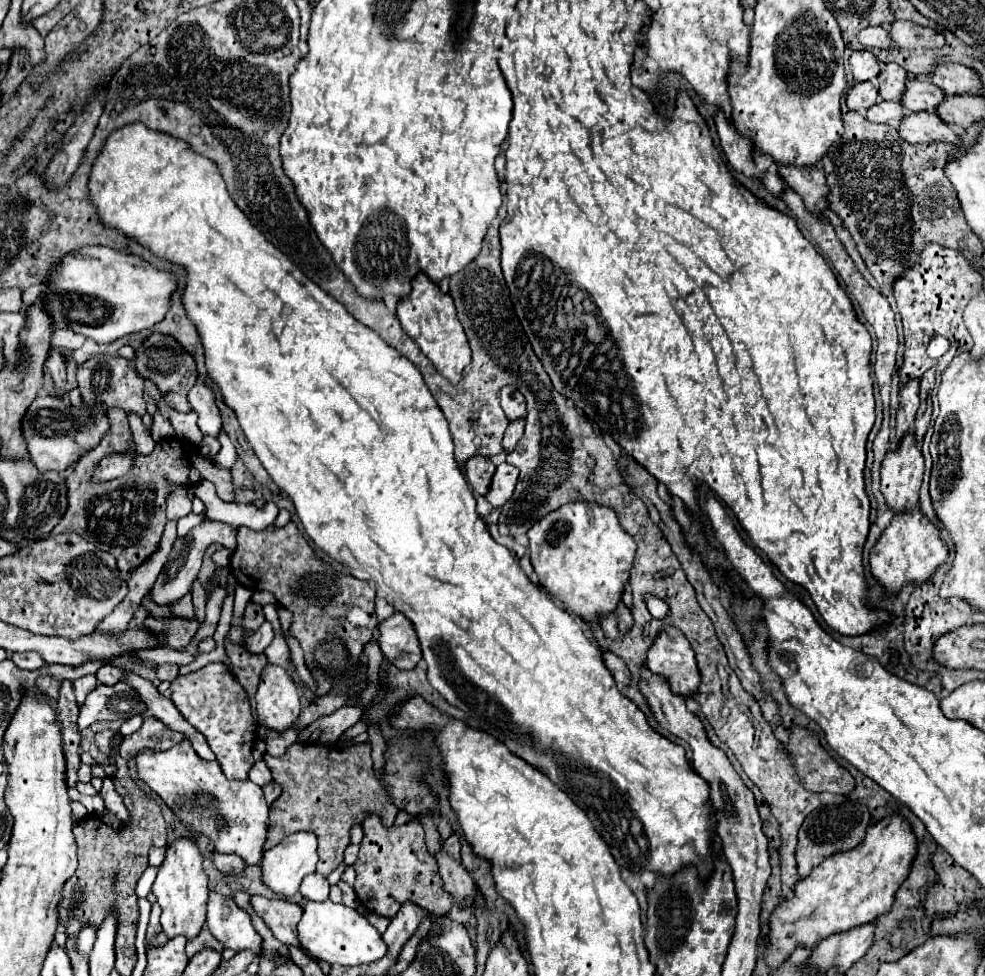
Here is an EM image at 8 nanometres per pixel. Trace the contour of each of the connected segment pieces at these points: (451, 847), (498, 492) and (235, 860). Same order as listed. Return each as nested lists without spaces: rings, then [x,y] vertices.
[[[451,834],[445,842],[443,848],[447,850],[447,854],[451,854],[455,860],[461,860],[461,844],[459,844],[459,834]]]
[[[499,464],[497,466],[497,472],[493,476],[493,482],[491,482],[491,488],[487,492],[487,500],[495,506],[495,508],[501,508],[513,494],[515,490],[515,484],[517,484],[517,478],[519,478],[519,470],[511,464]]]
[[[215,852],[213,854],[213,862],[215,862],[217,870],[221,870],[225,874],[239,874],[247,866],[243,862],[243,858],[239,858],[237,854],[219,854],[219,852]]]

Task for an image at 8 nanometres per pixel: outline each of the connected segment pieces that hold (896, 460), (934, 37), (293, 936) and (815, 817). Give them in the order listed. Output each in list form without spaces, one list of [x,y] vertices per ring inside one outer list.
[[[907,432],[895,448],[887,450],[887,454],[881,462],[881,492],[887,500],[887,504],[895,512],[913,512],[913,510],[917,510],[921,478],[923,478],[923,454],[917,448],[917,440],[915,440],[913,432]]]
[[[899,20],[891,24],[891,38],[899,48],[941,48],[945,44],[945,38],[941,32],[907,22],[907,20]]]
[[[253,896],[251,904],[277,940],[281,940],[285,946],[299,946],[297,924],[303,916],[303,908],[299,904],[289,900],[269,900],[263,896]]]
[[[841,802],[841,804],[827,804],[817,810],[813,810],[801,830],[799,830],[799,844],[797,844],[797,866],[799,866],[799,876],[807,878],[815,866],[819,866],[827,856],[841,852],[841,850],[851,850],[857,844],[863,842],[865,830],[869,826],[869,810],[863,804],[857,802]]]

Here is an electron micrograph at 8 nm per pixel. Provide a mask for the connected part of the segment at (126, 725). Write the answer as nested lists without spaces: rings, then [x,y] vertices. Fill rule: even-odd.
[[[140,715],[132,716],[131,718],[127,719],[121,726],[119,732],[122,735],[128,736],[135,733],[143,724],[143,719]]]

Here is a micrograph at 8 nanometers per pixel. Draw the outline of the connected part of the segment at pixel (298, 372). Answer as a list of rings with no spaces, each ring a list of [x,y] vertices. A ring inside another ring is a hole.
[[[129,124],[123,130],[113,132],[101,154],[97,156],[91,178],[89,178],[89,190],[91,190],[91,202],[97,206],[99,216],[105,226],[117,228],[125,232],[129,238],[137,240],[139,244],[147,246],[151,254],[165,258],[169,262],[187,266],[187,288],[185,288],[185,310],[187,316],[193,320],[193,324],[199,330],[199,336],[203,340],[205,348],[205,366],[209,370],[209,376],[223,392],[223,400],[227,406],[231,406],[237,414],[237,420],[253,446],[257,458],[261,460],[263,468],[269,472],[273,482],[289,494],[289,498],[295,504],[295,510],[303,522],[305,532],[309,538],[331,558],[335,558],[339,564],[343,564],[351,576],[367,582],[375,582],[377,596],[385,598],[395,610],[403,612],[415,626],[415,632],[421,642],[423,660],[427,662],[427,680],[429,684],[455,708],[463,710],[469,718],[469,724],[481,732],[491,734],[499,742],[503,742],[515,756],[523,758],[527,764],[543,772],[555,786],[565,790],[565,794],[581,808],[585,810],[587,818],[593,822],[595,830],[601,834],[601,838],[607,842],[615,862],[625,868],[633,868],[635,872],[653,870],[657,874],[675,874],[687,864],[697,866],[701,878],[707,878],[711,874],[711,842],[715,838],[717,820],[713,822],[709,818],[709,784],[695,772],[691,772],[689,762],[685,758],[685,750],[671,740],[657,734],[645,714],[627,700],[617,688],[611,672],[605,668],[601,654],[591,642],[585,638],[581,628],[577,626],[575,618],[559,608],[547,590],[541,586],[535,586],[525,572],[519,568],[519,562],[511,556],[511,552],[497,544],[487,524],[479,518],[475,512],[475,496],[461,474],[455,456],[453,456],[453,440],[449,434],[447,420],[437,406],[435,398],[427,390],[421,372],[415,368],[413,362],[403,358],[395,348],[391,348],[375,330],[363,326],[359,320],[355,320],[335,298],[331,298],[327,292],[323,292],[315,282],[311,282],[295,264],[287,262],[287,256],[281,254],[271,242],[259,234],[259,230],[247,220],[247,216],[239,210],[239,206],[231,200],[227,194],[227,186],[215,166],[209,158],[195,154],[187,142],[181,142],[169,134],[159,134],[157,130],[149,130],[143,124]]]

